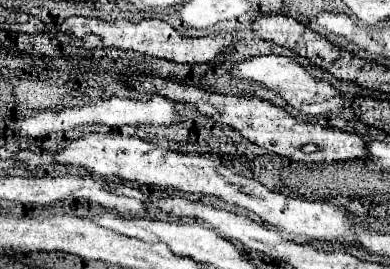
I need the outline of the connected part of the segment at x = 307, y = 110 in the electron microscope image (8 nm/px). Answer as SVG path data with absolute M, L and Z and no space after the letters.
M267 54L267 56L231 58L231 60L229 58L221 58L221 64L237 80L249 80L249 82L257 82L261 86L267 86L269 90L277 92L287 104L291 104L295 110L299 110L303 114L323 114L323 116L327 116L327 114L341 112L341 94L331 84L311 78L305 72L305 68L295 64L291 58Z

